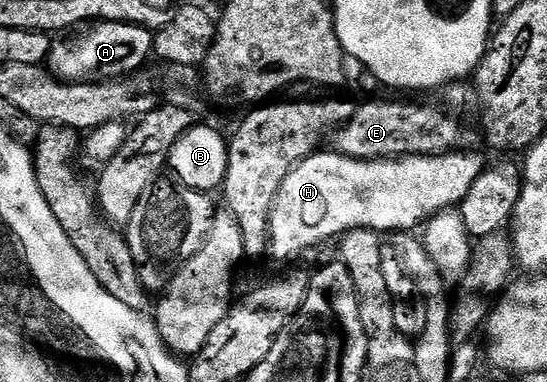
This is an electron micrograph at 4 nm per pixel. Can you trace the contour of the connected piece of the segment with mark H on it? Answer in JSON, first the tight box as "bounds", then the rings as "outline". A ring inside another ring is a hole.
{"bounds":[267,152,485,262],"outline":[[[316,152],[302,159],[292,168],[284,183],[281,184],[280,190],[275,196],[275,202],[271,205],[271,218],[267,221],[267,236],[269,239],[269,254],[272,254],[279,262],[287,262],[290,258],[307,250],[310,246],[319,246],[322,242],[338,239],[347,233],[348,230],[373,230],[376,232],[411,232],[416,228],[415,225],[426,223],[428,219],[434,217],[443,211],[450,211],[458,207],[459,203],[469,196],[469,188],[473,188],[477,176],[485,169],[485,161],[479,154],[459,154],[460,152],[448,152],[445,154],[407,154],[404,158],[351,158],[348,154],[330,152],[331,154],[322,154]]]}

